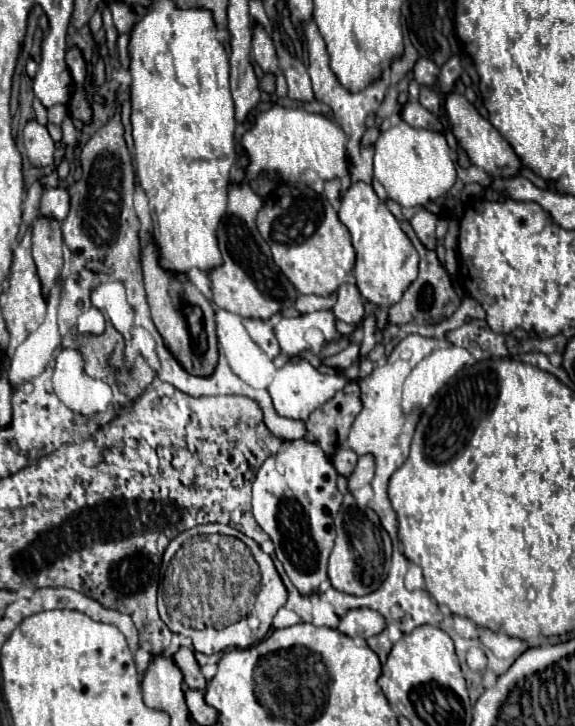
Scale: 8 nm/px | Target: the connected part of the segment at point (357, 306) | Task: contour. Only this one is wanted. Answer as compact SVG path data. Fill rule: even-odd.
M343 283L337 291L337 303L333 305L333 313L339 321L345 323L361 323L365 317L365 309L363 309L363 297L357 291L355 285L351 283Z

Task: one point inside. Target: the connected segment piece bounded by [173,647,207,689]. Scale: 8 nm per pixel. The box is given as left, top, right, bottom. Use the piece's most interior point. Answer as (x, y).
(184, 658)

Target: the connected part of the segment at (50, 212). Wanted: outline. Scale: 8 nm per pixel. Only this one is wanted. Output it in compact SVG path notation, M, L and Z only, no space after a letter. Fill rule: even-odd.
M51 187L41 197L41 215L63 221L69 213L69 193L63 187Z

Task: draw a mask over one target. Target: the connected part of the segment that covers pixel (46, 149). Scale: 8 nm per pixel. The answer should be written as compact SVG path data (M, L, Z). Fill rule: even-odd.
M27 121L23 129L23 141L27 149L27 159L35 167L45 167L53 163L53 153L55 153L55 143L47 131L45 125L37 121Z

